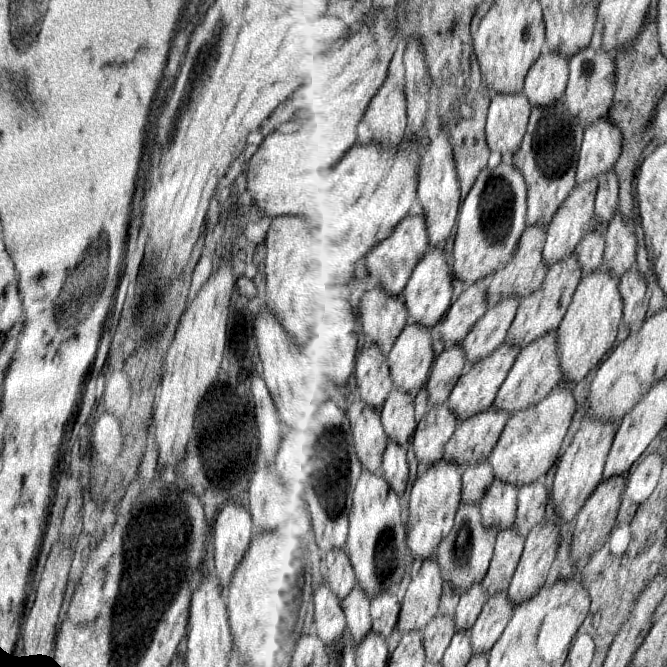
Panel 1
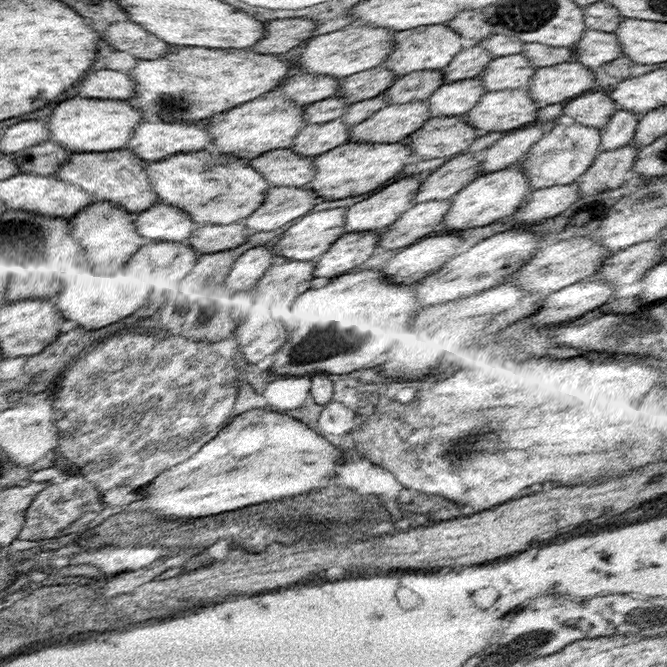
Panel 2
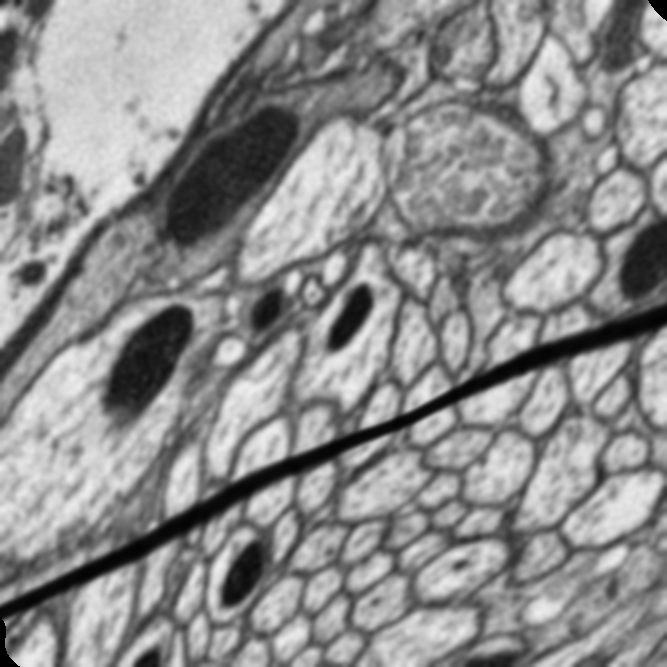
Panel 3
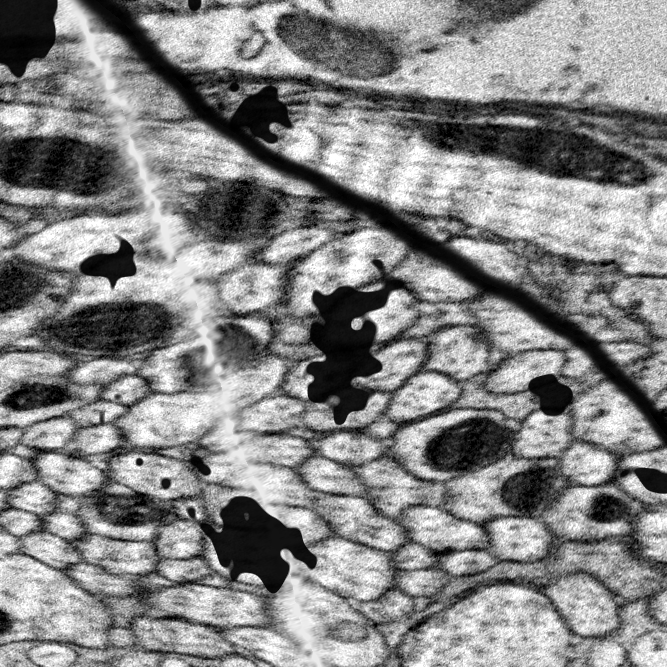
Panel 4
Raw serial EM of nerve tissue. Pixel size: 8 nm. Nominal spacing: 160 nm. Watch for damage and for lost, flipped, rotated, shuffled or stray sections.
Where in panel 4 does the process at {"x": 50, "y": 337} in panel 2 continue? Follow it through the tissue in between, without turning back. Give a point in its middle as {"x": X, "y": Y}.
{"x": 544, "y": 433}

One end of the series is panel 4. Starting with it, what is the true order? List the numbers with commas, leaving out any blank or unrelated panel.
4, 1, 3, 2

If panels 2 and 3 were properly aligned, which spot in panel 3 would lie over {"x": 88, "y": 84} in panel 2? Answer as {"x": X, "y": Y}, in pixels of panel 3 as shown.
{"x": 635, "y": 371}

